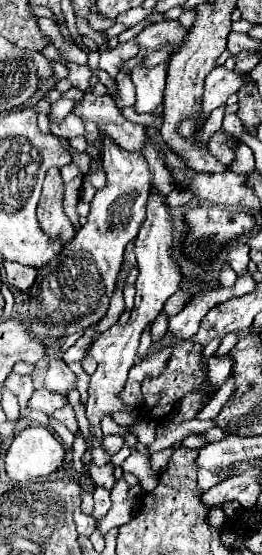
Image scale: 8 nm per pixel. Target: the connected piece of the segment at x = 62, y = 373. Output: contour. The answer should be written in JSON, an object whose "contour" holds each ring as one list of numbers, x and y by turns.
{"contour":[[51,358,47,376,45,376,45,386,49,390,57,390,57,392,65,392,65,394,69,388,75,388,75,376,61,358]]}

